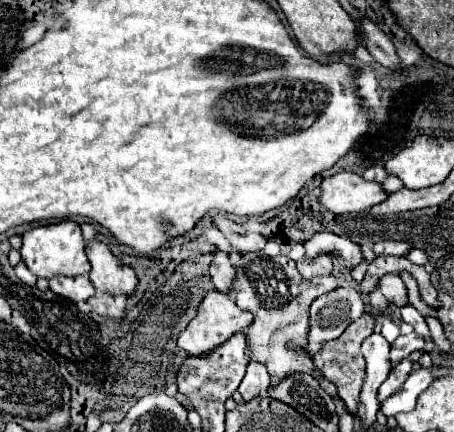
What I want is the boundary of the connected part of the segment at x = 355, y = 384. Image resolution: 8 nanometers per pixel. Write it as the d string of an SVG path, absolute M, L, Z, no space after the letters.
M363 314L359 320L351 322L351 326L345 330L345 334L341 334L335 340L329 340L323 344L323 348L313 356L315 366L323 372L323 376L333 382L339 390L339 398L345 402L349 412L357 412L359 406L359 392L361 392L361 384L365 380L365 358L361 354L361 342L365 338L369 338L369 334L373 334L375 328L375 318L371 314Z

